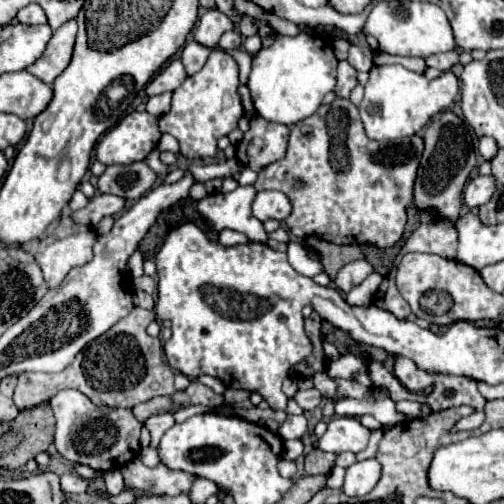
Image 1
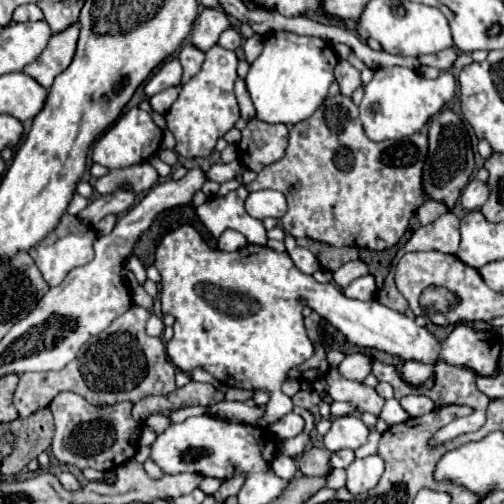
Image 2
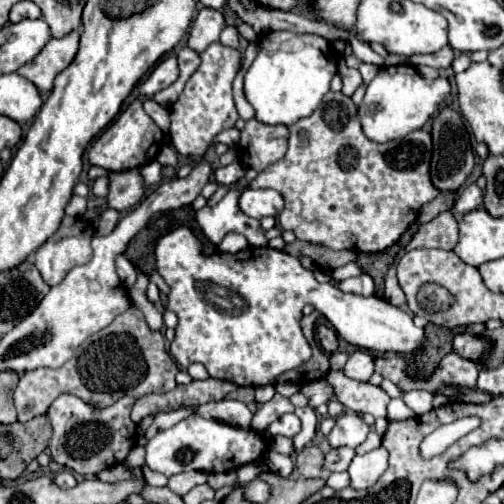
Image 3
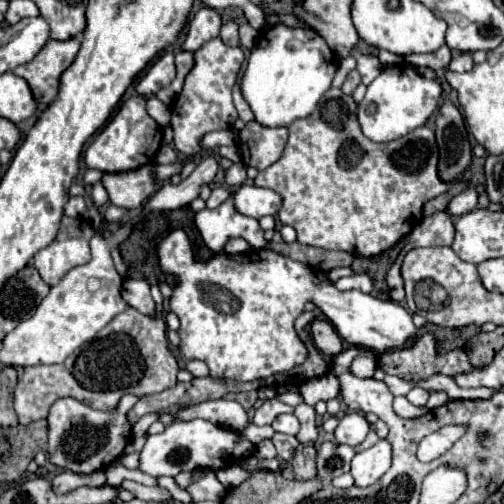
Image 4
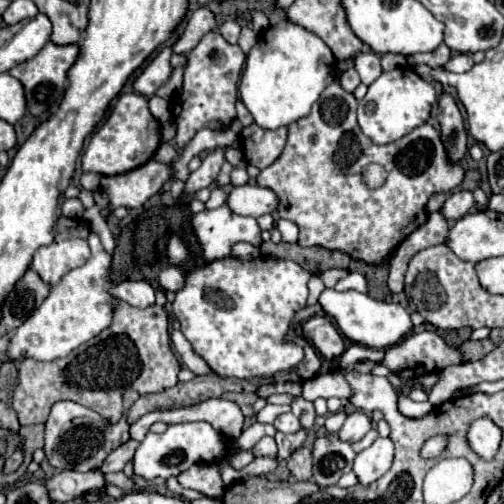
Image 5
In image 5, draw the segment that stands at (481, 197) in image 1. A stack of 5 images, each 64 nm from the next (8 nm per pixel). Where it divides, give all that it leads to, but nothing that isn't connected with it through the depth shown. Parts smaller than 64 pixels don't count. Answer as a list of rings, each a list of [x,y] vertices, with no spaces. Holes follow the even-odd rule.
[[[456,192],[452,194],[444,206],[440,208],[442,216],[448,220],[448,222],[456,222],[460,220],[462,216],[466,216],[470,210],[474,208],[474,198],[472,198],[472,192]]]

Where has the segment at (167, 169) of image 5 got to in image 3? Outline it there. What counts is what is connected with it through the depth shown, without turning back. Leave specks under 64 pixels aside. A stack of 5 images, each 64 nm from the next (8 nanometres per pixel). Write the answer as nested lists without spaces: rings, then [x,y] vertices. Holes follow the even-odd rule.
[[[138,168],[126,170],[126,172],[110,172],[110,192],[108,192],[108,204],[104,208],[116,208],[116,210],[130,210],[136,206],[146,192],[144,178]]]

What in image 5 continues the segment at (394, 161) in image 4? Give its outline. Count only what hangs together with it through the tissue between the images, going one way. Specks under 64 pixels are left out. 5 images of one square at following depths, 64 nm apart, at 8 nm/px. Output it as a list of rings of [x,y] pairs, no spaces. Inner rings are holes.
[[[332,82],[320,100],[312,106],[312,112],[288,126],[288,142],[280,158],[258,174],[258,184],[272,188],[280,200],[278,214],[298,224],[300,246],[322,246],[328,250],[340,250],[354,260],[366,264],[384,266],[388,256],[428,220],[426,204],[436,192],[450,192],[464,180],[464,168],[458,162],[450,162],[448,152],[440,140],[440,132],[428,122],[414,128],[404,140],[396,144],[372,144],[362,134],[356,122],[356,98],[346,92],[338,82]],[[370,162],[382,164],[388,170],[388,180],[380,190],[368,190],[362,184],[362,168]]]

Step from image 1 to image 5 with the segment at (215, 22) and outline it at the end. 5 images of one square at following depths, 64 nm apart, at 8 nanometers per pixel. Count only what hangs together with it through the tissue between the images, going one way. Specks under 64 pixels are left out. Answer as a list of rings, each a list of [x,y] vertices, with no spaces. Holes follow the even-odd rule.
[[[200,6],[196,12],[190,14],[190,18],[188,18],[184,30],[182,30],[182,34],[172,44],[172,52],[176,52],[176,54],[188,54],[200,42],[200,38],[206,32],[210,32],[210,30],[216,30],[214,14],[206,6]]]

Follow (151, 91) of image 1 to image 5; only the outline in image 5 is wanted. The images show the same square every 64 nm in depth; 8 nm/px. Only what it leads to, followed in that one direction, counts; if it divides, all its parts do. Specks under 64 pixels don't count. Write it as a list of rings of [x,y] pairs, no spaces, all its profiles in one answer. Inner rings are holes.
[[[160,48],[158,54],[146,64],[146,68],[140,72],[140,76],[134,80],[134,90],[144,96],[152,96],[170,76],[170,48]]]

